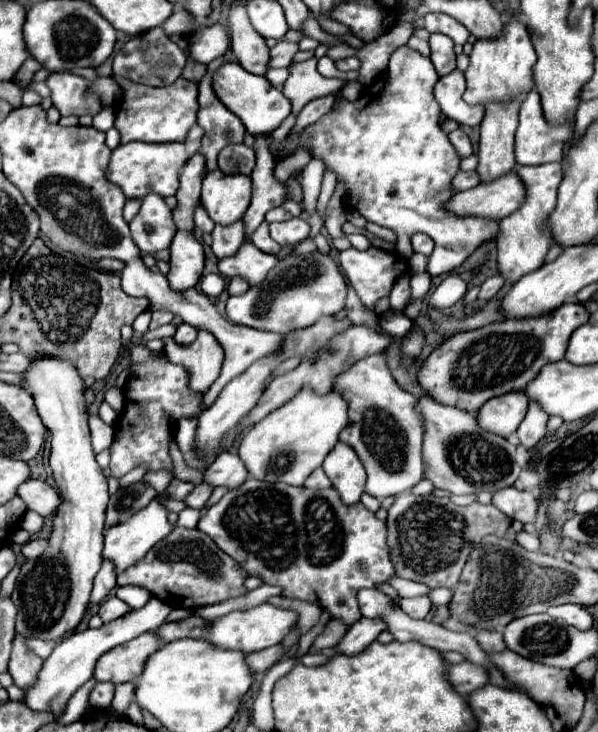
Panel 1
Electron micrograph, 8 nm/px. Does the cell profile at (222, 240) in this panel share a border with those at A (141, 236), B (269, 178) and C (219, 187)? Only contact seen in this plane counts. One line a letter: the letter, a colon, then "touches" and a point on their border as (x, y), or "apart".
A: apart
B: touches (245, 228)
C: touches (228, 224)

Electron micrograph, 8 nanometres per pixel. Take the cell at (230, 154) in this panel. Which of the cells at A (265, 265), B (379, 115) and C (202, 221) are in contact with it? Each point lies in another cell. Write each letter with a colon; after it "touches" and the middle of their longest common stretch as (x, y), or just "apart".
A: apart
B: apart
C: apart

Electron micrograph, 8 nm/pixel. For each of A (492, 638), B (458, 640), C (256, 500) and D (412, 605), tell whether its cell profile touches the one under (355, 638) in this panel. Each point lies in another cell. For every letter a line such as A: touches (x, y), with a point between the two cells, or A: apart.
A: apart
B: touches (376, 618)
C: touches (354, 622)
D: apart

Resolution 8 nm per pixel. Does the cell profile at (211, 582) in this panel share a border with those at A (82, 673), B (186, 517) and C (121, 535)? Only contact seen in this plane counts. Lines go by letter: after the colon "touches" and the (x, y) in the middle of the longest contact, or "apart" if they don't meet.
A: touches (162, 600)
B: touches (185, 527)
C: touches (148, 550)

